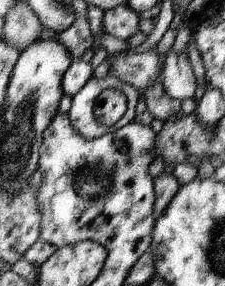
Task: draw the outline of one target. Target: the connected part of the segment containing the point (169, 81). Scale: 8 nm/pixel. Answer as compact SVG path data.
M173 48L167 51L161 82L168 95L174 99L188 99L196 91L196 77L190 67L190 61L186 53L180 53Z

